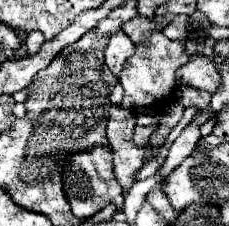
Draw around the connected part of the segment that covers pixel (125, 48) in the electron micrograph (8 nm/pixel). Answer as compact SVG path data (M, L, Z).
M118 30L110 36L108 46L104 50L104 58L114 76L120 74L122 64L132 56L132 52L134 52L134 42L122 30Z

